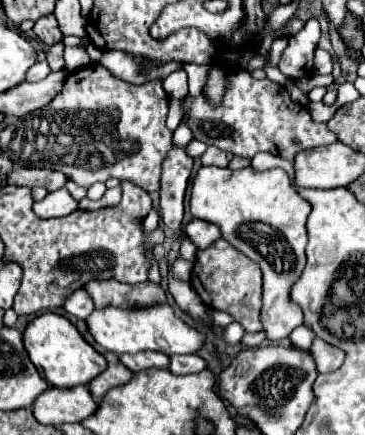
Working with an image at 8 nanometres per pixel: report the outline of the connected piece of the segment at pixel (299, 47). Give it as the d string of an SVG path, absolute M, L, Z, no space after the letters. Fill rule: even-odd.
M312 17L298 35L288 39L288 47L282 53L278 69L290 79L302 79L314 67L314 51L320 41L320 24Z

